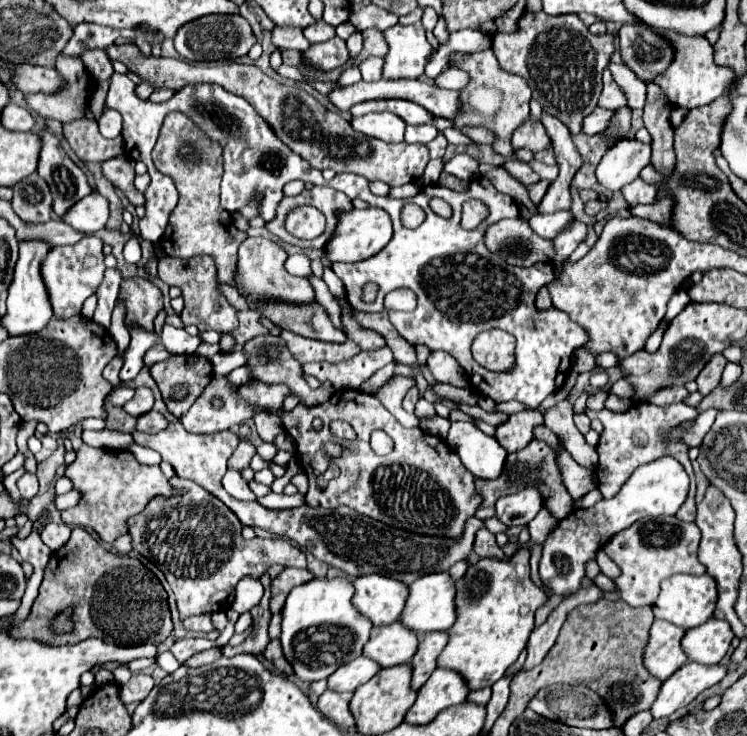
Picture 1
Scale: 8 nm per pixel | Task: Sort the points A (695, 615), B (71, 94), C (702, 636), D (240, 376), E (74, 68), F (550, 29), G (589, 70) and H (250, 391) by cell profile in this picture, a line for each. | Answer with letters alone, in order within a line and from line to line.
A
B E
C
D
F G
H

